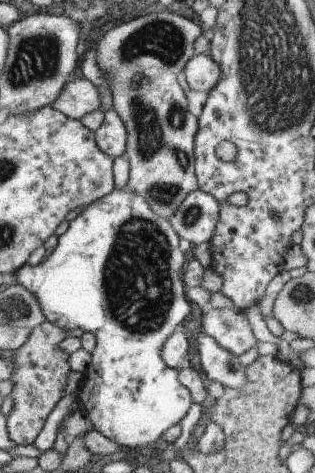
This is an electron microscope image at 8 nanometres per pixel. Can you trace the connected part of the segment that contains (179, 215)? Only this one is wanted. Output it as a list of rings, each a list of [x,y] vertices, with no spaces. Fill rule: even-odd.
[[[200,189],[190,191],[169,220],[171,229],[197,246],[209,242],[218,222],[219,203]]]

